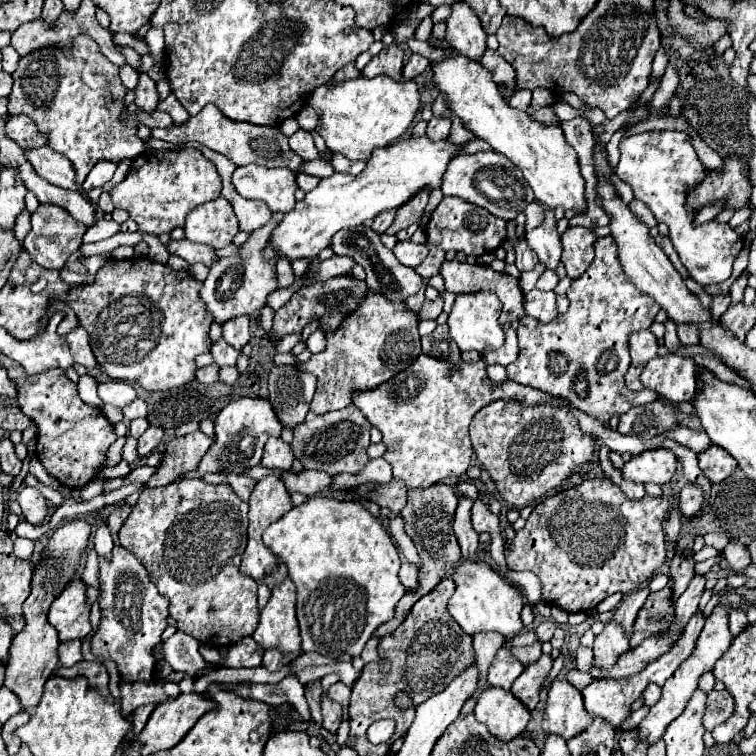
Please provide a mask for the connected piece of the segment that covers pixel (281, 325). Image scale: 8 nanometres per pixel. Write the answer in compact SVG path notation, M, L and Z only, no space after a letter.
M338 275L338 277L332 277L324 283L312 283L312 285L306 285L304 289L300 289L298 293L294 293L290 297L290 301L286 301L274 315L274 331L276 331L276 337L282 339L284 335L288 333L300 333L310 321L318 319L320 321L320 327L322 331L334 331L336 325L342 323L342 317L348 315L352 309L358 307L358 299L364 297L366 293L366 283L364 281L358 281L354 277L348 277L348 275Z

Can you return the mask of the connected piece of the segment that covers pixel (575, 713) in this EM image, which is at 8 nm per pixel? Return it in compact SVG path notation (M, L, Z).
M554 679L548 689L542 729L548 735L560 735L564 739L570 739L582 733L582 729L586 729L590 721L592 715L584 709L580 691L564 679Z

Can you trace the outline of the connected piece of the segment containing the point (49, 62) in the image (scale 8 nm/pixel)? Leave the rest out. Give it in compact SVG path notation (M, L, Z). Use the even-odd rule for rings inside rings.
M78 35L72 39L70 53L60 47L42 47L32 51L18 61L18 69L12 73L14 87L8 95L8 115L28 115L36 121L38 129L50 135L50 145L54 151L62 153L74 163L78 185L84 183L90 169L106 159L120 163L124 159L134 159L144 151L144 143L138 137L138 121L122 121L122 113L126 113L124 97L128 89L122 85L118 67L110 63L102 53L98 43L88 35Z

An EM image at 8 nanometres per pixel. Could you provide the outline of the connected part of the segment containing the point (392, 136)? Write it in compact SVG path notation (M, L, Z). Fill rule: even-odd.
M386 75L374 79L356 77L316 87L308 105L320 113L316 133L326 141L332 153L366 161L376 147L392 145L406 133L420 107L420 91L414 81L394 81Z

